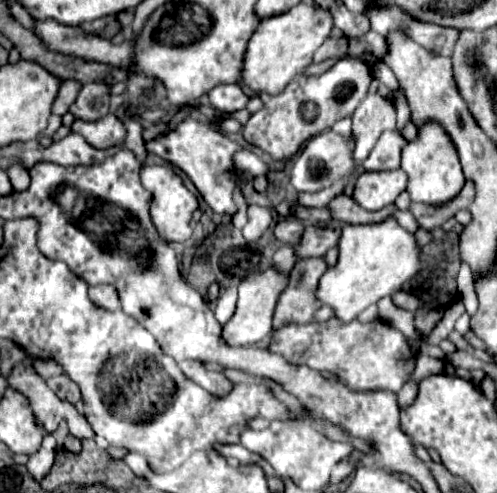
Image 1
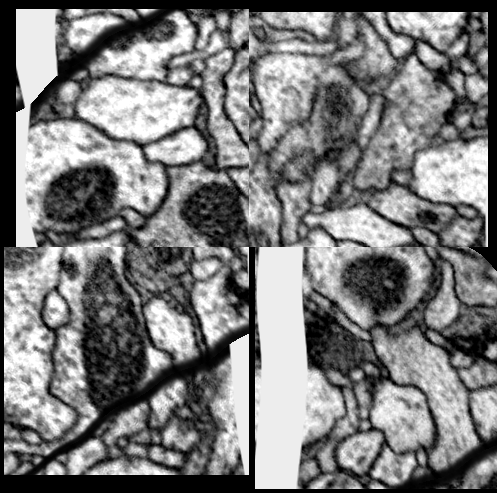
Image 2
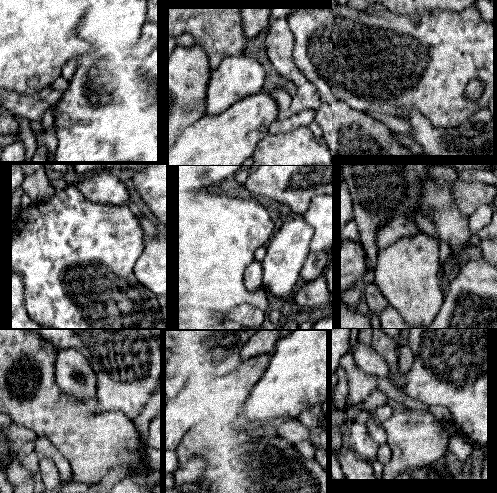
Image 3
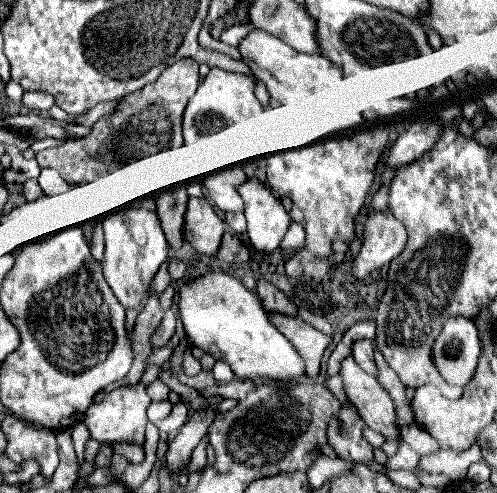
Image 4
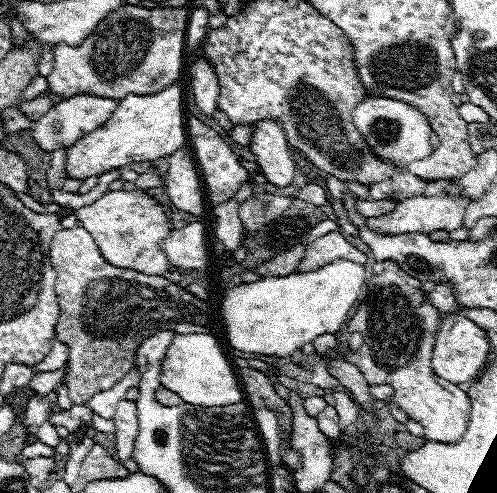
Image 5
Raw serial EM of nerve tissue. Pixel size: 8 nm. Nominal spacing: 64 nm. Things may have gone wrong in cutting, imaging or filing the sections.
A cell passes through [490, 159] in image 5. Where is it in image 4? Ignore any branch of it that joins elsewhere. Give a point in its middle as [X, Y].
[446, 462]

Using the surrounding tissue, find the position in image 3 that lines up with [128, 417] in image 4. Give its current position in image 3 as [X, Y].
[407, 439]

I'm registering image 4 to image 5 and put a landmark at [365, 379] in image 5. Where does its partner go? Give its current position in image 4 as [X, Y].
[209, 427]

